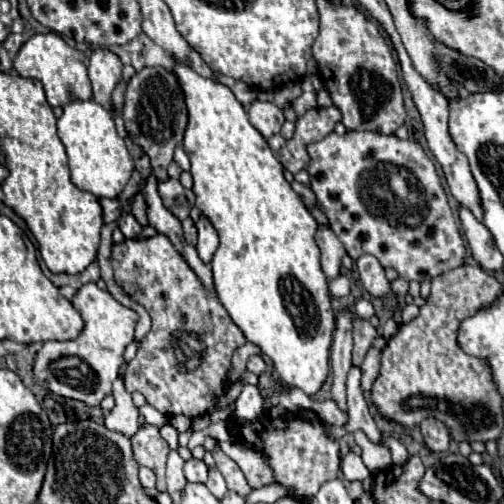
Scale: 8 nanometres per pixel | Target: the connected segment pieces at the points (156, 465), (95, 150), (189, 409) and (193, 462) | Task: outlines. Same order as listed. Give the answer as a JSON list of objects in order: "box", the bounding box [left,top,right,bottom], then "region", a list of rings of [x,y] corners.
[{"box":[130,424,170,492],"region":[[[146,424],[130,440],[132,440],[132,452],[136,462],[140,466],[152,468],[152,472],[156,474],[156,488],[158,492],[164,492],[166,490],[164,468],[166,468],[166,456],[170,448],[166,440],[160,436],[160,428]]]},{"box":[58,100,134,198],"region":[[[74,100],[64,106],[64,114],[58,118],[58,136],[70,158],[72,182],[96,198],[118,198],[130,180],[134,160],[118,136],[110,112],[94,100]]]},{"box":[112,234,246,418],"region":[[[156,234],[148,240],[124,240],[112,246],[112,268],[118,286],[138,304],[142,304],[150,318],[152,328],[140,342],[136,356],[128,362],[124,382],[128,392],[142,392],[146,402],[160,410],[166,418],[184,414],[196,418],[214,410],[216,398],[226,392],[226,374],[230,370],[230,358],[234,350],[246,344],[240,328],[230,320],[228,312],[216,298],[214,290],[202,286],[198,276],[190,270],[184,258],[176,252],[172,242],[164,234]]]},{"box":[184,458,208,482],"region":[[[190,458],[186,464],[184,464],[184,474],[186,474],[186,480],[188,482],[206,482],[208,478],[208,468],[202,460],[196,460],[196,458]]]}]

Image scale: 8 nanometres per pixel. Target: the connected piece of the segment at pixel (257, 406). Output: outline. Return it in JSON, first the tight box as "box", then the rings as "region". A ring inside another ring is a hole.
{"box":[232,384,264,424],"region":[[[244,384],[240,396],[236,398],[234,404],[234,414],[232,414],[232,424],[234,422],[254,422],[258,414],[264,414],[264,402],[260,396],[260,390],[256,386]]]}

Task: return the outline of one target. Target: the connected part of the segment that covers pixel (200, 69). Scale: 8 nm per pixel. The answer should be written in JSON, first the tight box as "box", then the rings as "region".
{"box":[189,48,214,80],"region":[[[192,48],[190,49],[189,59],[191,61],[192,68],[196,72],[198,72],[198,74],[206,78],[212,78],[214,80],[211,68],[202,60],[201,56]]]}

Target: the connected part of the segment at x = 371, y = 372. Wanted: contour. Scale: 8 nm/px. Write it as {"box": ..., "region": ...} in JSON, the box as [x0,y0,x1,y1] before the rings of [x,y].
{"box":[360,348,380,390],"region":[[[370,348],[360,370],[362,370],[362,390],[370,390],[372,382],[378,376],[378,370],[380,370],[380,350]]]}

